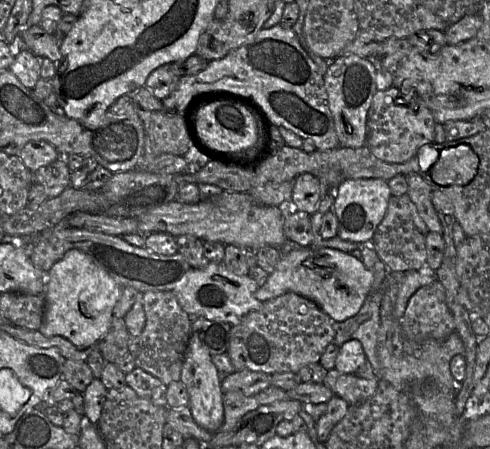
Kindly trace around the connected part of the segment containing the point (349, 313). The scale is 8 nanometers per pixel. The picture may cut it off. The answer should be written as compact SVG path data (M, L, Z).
M296 247L281 251L278 265L255 296L266 302L293 292L316 303L335 322L343 322L359 312L372 291L372 283L372 272L350 253L330 248Z

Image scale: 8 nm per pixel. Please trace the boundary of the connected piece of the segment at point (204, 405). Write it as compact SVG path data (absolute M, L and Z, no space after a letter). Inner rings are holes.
M191 333L184 356L180 381L185 385L189 395L189 408L196 423L210 431L217 432L224 422L224 392L221 388L221 377L214 366L210 353L196 333Z

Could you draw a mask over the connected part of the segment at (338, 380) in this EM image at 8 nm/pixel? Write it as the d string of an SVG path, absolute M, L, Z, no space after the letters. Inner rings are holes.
M330 369L324 379L323 385L332 390L335 395L346 400L350 405L364 402L371 398L379 385L379 379L363 379L356 374L340 373Z

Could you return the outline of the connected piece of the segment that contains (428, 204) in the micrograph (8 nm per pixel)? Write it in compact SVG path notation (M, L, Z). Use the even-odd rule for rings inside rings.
M419 173L406 175L408 184L407 195L415 204L420 217L429 231L442 233L442 225L432 205L431 195L434 190L428 179Z

